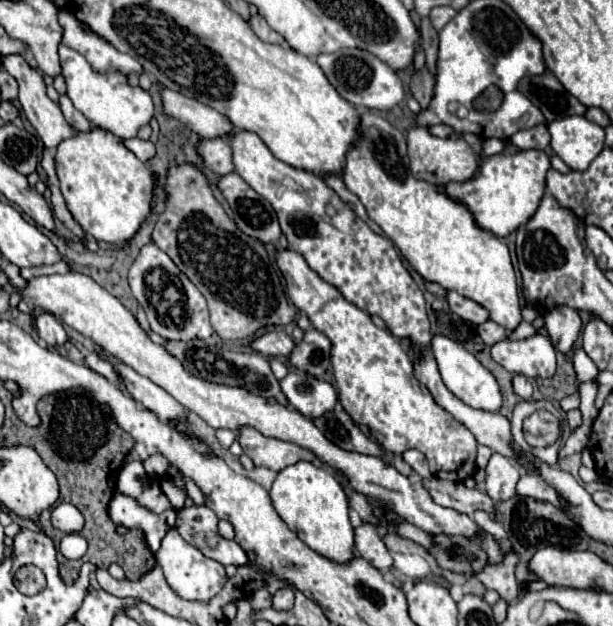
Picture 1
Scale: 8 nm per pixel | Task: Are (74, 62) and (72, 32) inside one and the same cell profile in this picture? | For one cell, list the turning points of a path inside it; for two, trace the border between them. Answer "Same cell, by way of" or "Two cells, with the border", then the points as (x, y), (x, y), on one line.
Two cells, with the border (62, 42), (64, 45), (82, 53), (96, 71), (100, 73), (111, 70), (121, 71), (124, 75), (128, 76)

